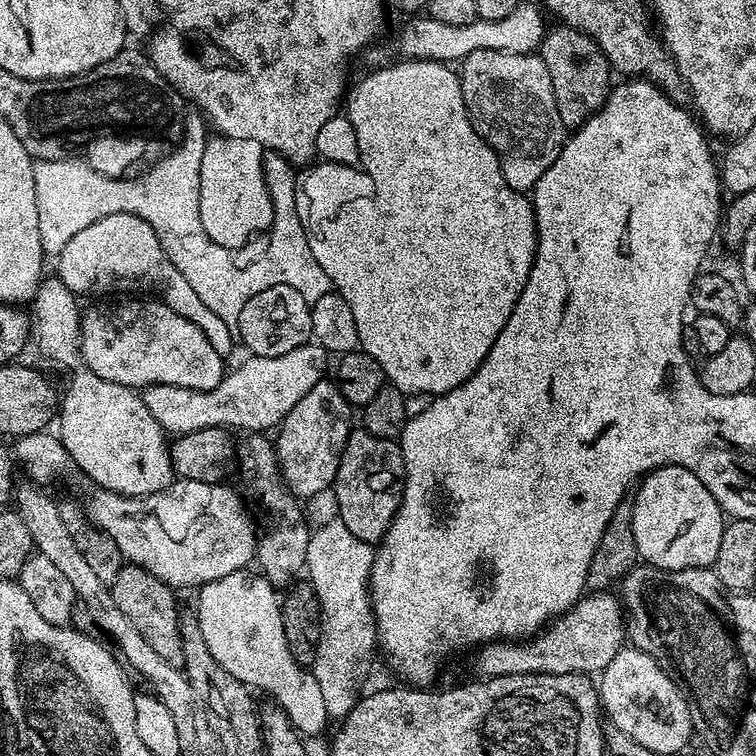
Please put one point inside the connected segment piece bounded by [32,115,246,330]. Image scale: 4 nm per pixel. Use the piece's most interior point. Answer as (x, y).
(70, 194)

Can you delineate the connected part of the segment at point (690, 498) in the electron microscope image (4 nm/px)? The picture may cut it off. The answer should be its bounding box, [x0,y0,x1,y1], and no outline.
[632,464,726,572]

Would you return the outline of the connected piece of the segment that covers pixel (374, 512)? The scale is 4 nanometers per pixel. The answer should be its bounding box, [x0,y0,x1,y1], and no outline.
[335,426,404,546]

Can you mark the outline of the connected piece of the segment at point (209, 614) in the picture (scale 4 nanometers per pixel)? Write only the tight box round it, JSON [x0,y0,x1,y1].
[194,570,330,735]

